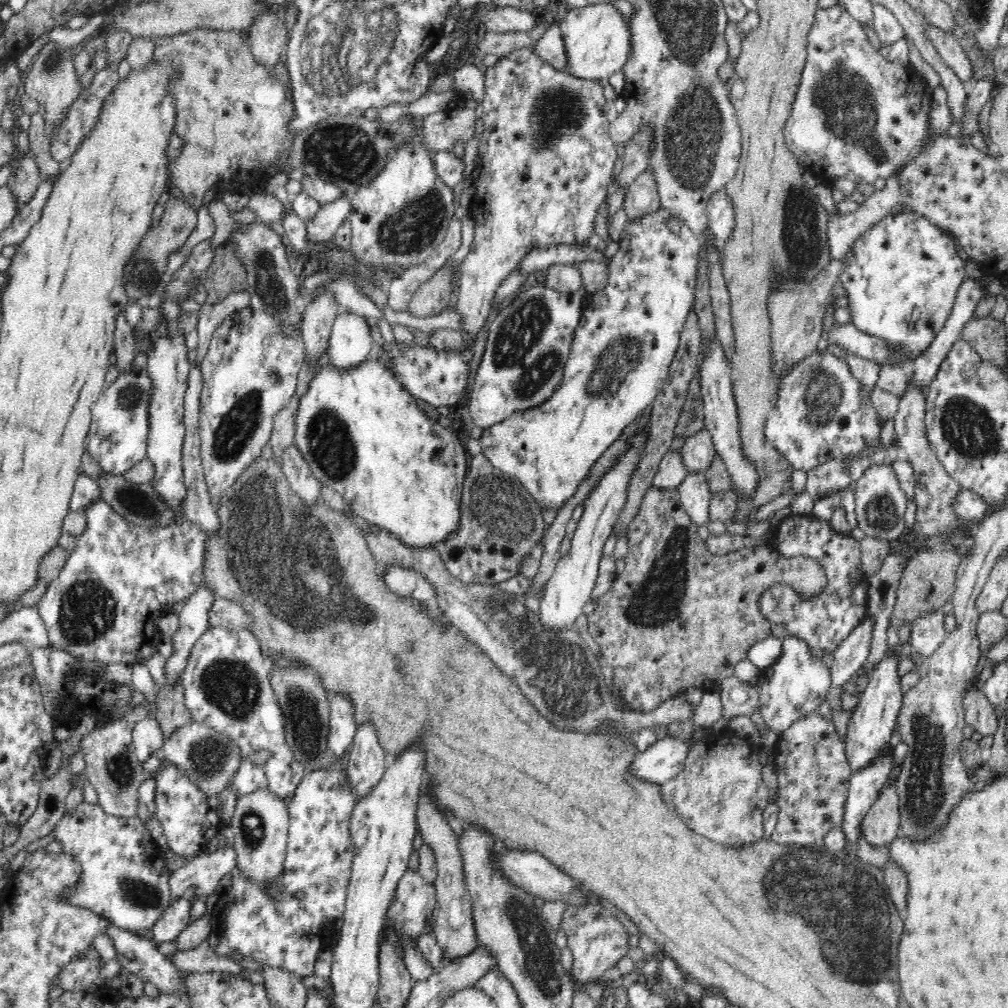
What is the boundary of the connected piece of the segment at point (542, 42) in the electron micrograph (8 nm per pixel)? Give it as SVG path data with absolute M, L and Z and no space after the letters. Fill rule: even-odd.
M550 24L530 49L540 54L540 59L554 69L567 72L565 44L557 24Z

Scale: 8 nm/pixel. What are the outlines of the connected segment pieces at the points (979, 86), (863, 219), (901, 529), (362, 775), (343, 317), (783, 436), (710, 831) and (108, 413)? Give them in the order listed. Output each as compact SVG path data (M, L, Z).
M978 79L969 86L966 101L965 121L963 129L959 133L960 137L970 139L970 135L978 130L977 118L982 106L990 99L990 92L997 85L995 80Z
M897 174L885 179L884 188L874 192L864 200L855 212L848 214L828 213L828 249L831 261L844 259L854 246L856 238L866 234L876 222L893 212L900 205L900 187Z
M871 465L856 481L854 490L855 515L857 527L864 532L866 537L883 539L892 544L908 537L906 527L906 494L900 487L900 482L892 469L892 465Z
M370 721L360 725L343 762L349 786L358 799L368 796L380 784L387 764L376 727Z
M350 312L338 314L331 329L328 361L338 369L347 369L364 362L372 350L371 328L364 316Z
M814 350L801 361L794 363L778 382L778 400L767 416L765 440L792 465L793 470L808 472L815 466L840 459L861 451L866 444L878 438L881 430L880 416L869 398L862 395L862 384L850 371L847 360L829 351Z
M744 739L719 740L716 744L698 744L691 748L684 770L672 780L662 784L662 799L682 818L685 825L696 834L713 840L715 843L741 846L759 842L764 834L762 812L770 804L768 788L762 780L762 766L758 754L751 748L751 743Z
M137 361L132 370L119 374L93 406L85 450L100 464L103 472L122 476L126 470L147 457L148 412L152 392L152 378L148 377L148 369L142 361Z

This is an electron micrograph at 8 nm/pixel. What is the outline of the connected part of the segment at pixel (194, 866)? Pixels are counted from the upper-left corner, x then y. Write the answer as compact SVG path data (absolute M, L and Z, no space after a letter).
M220 847L213 853L198 854L171 874L170 902L184 896L190 887L196 887L203 897L216 893L220 880L235 867L234 847Z

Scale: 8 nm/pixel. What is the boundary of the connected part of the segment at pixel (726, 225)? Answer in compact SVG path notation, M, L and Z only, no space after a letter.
M725 188L716 190L707 204L708 230L714 233L717 242L723 244L732 236L735 227L734 207Z

